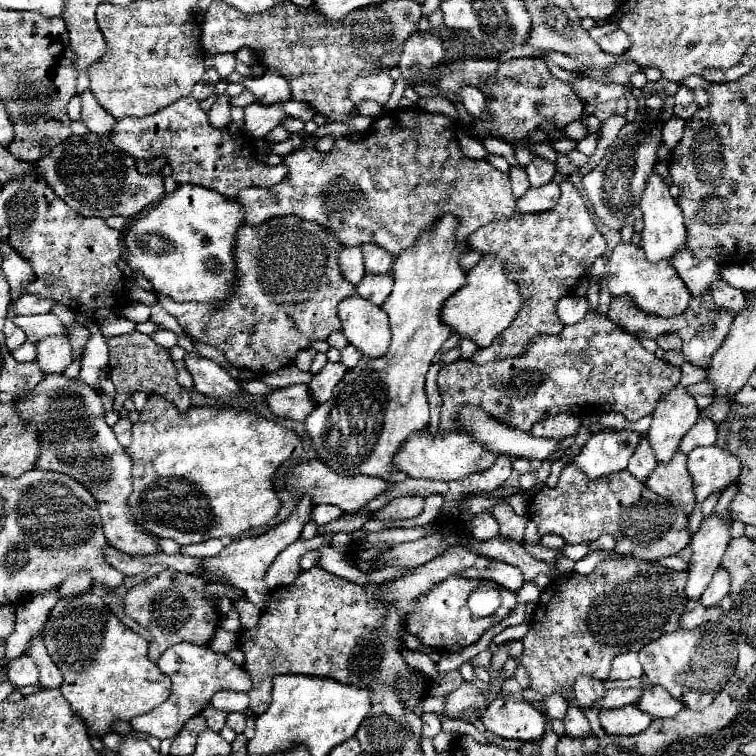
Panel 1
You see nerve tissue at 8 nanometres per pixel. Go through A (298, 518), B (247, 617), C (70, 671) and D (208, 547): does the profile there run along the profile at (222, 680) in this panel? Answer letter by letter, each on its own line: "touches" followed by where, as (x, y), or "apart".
A: apart
B: apart
C: touches (167, 695)
D: apart

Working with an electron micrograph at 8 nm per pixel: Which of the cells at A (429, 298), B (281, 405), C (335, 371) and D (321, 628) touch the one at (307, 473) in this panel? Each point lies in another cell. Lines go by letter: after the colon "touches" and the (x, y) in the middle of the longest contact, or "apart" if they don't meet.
A: touches (354, 474)
B: apart
C: apart
D: apart

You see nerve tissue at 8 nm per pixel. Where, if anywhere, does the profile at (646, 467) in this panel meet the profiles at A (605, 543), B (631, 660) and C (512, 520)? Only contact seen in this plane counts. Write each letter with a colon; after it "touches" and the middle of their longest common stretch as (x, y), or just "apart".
A: apart
B: apart
C: apart

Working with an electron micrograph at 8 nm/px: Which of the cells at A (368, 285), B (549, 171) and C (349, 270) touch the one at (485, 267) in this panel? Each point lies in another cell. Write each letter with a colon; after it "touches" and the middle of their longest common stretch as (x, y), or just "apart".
A: apart
B: apart
C: apart

